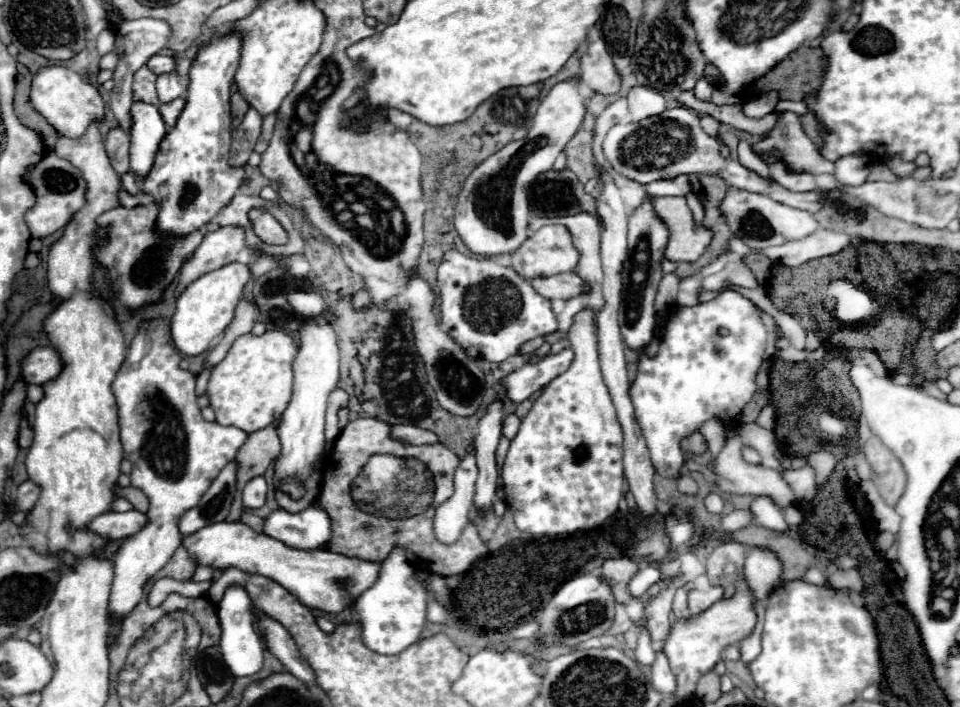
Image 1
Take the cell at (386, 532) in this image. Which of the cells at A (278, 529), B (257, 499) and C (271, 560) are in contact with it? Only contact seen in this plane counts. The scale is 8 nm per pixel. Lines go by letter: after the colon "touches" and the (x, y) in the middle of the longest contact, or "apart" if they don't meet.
A: touches (329, 519)
B: apart
C: touches (353, 556)

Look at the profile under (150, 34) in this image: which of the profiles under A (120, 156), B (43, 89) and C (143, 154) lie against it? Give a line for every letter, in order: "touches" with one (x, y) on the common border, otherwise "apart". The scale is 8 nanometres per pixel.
A: touches (122, 129)
B: touches (106, 105)
C: touches (131, 118)

